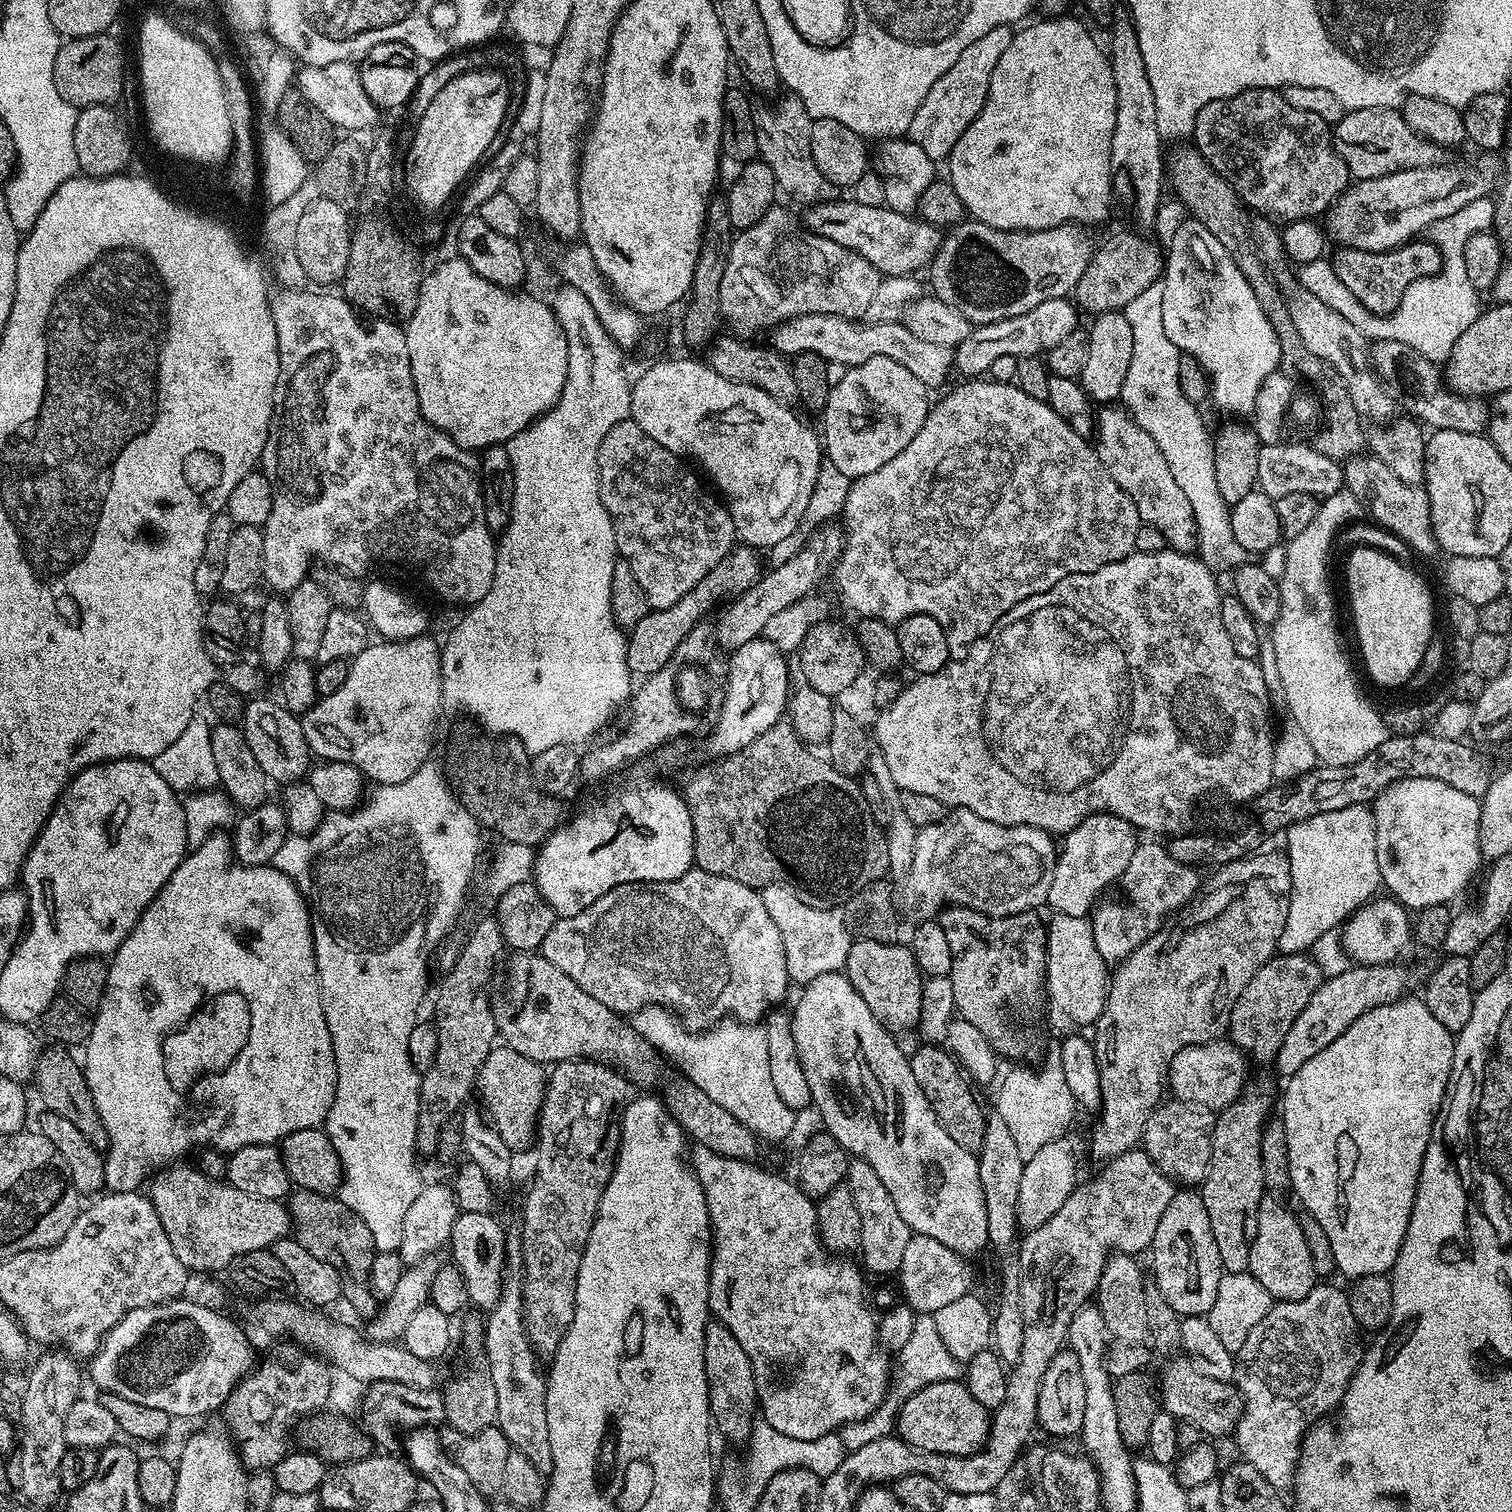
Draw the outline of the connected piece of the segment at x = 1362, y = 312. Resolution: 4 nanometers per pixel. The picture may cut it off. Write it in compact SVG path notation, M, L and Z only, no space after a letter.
M1488 198L1470 202L1462 206L1458 214L1450 214L1450 218L1434 222L1430 229L1430 240L1440 251L1444 265L1433 276L1424 276L1412 283L1406 294L1402 294L1400 305L1391 314L1371 312L1358 302L1358 298L1350 296L1327 259L1321 258L1299 265L1298 275L1302 286L1310 290L1314 298L1326 302L1330 310L1338 310L1338 314L1342 314L1346 322L1354 322L1354 326L1358 326L1360 333L1368 337L1369 341L1406 342L1406 346L1414 346L1418 354L1444 362L1451 356L1454 342L1458 342L1458 338L1466 331L1466 326L1470 326L1470 322L1474 322L1474 318L1478 318L1482 311L1481 293L1476 291L1470 278L1466 278L1466 241L1474 234L1489 231L1493 222L1494 203Z

